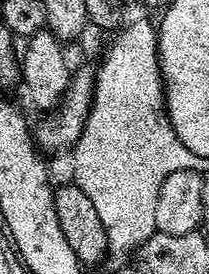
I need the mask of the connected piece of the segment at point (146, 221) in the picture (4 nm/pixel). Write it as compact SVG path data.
M130 23L117 32L118 40L110 47L110 52L102 61L102 68L96 71L94 81L94 100L90 103L90 112L82 135L72 148L75 161L73 182L77 183L96 209L100 225L106 230L106 245L109 254L126 255L142 246L156 230L156 197L164 177L176 173L191 162L188 149L176 137L166 115L164 92L162 89L162 71L158 68L158 33L155 24Z

